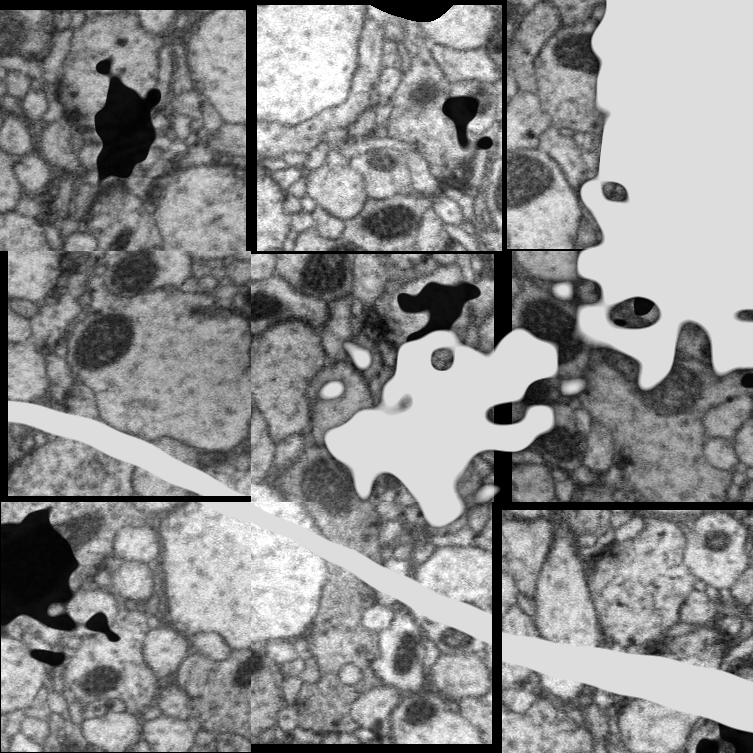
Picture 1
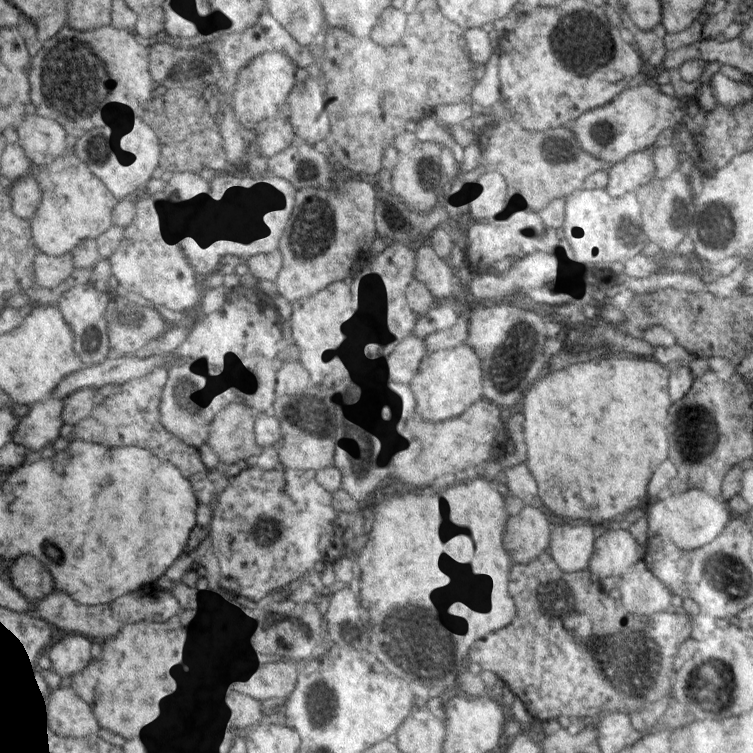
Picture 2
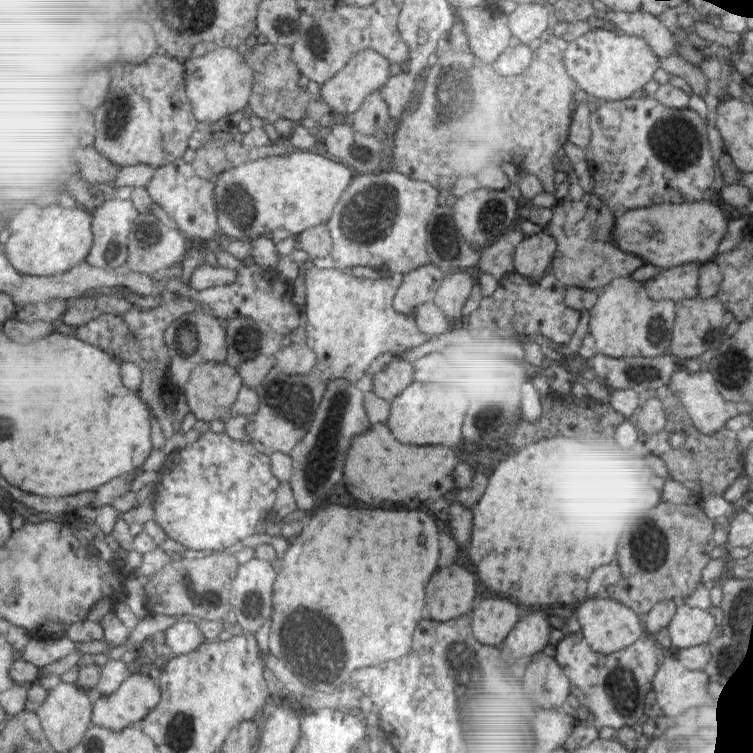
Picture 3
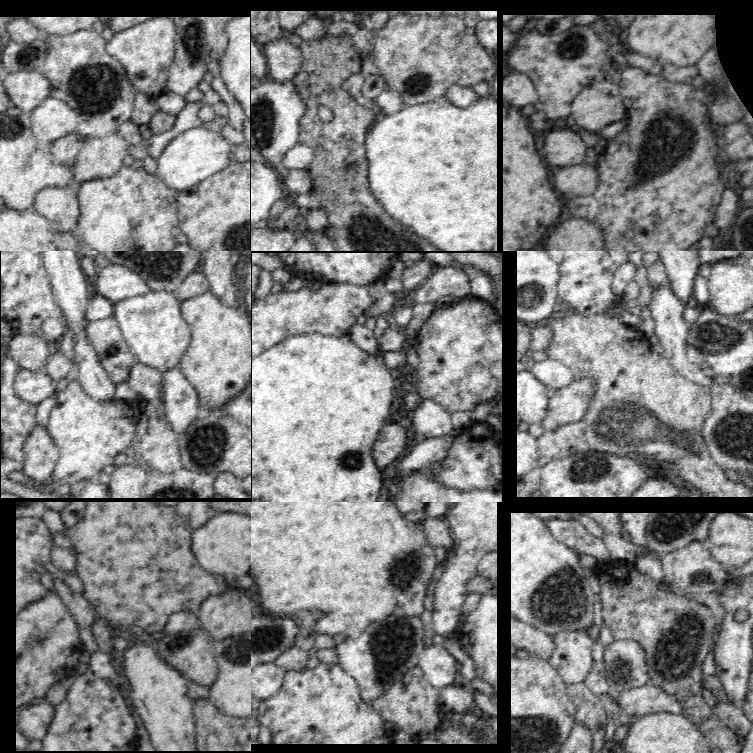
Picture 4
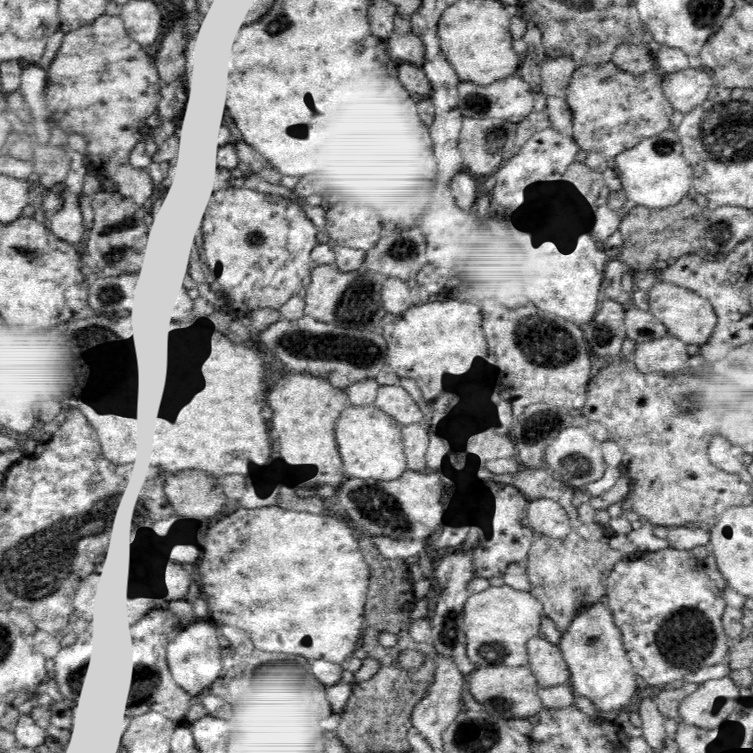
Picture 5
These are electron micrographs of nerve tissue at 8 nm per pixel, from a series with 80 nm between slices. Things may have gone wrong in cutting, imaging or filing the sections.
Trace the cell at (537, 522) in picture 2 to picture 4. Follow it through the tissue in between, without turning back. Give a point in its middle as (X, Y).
(573, 241)

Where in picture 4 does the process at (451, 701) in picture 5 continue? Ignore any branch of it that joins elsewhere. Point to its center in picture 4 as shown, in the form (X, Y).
(283, 60)

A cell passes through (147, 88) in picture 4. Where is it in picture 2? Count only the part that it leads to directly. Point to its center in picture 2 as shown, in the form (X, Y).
(261, 87)

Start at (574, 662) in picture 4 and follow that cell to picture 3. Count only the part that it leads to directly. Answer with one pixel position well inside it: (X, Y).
(190, 199)

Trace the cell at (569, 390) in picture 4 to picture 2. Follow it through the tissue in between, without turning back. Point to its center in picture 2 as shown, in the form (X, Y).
(356, 2)

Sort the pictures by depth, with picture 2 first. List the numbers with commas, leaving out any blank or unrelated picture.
2, 5, 3, 1, 4

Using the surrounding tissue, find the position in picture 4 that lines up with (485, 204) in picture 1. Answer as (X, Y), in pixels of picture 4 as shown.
(583, 567)

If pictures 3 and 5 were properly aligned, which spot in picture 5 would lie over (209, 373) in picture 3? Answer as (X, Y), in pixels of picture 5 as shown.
(364, 214)

